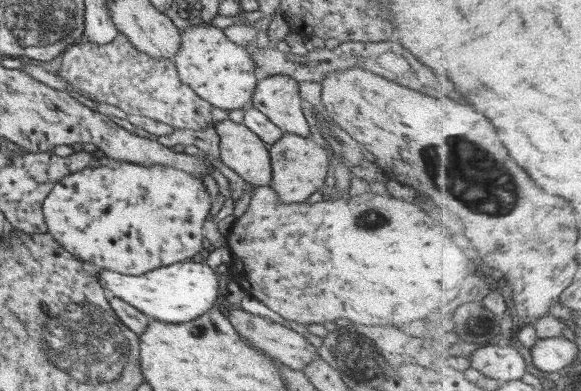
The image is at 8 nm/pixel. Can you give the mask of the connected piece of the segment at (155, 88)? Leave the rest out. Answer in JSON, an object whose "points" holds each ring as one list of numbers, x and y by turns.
{"points":[[117,34,109,46,94,46,88,40,69,45,44,68,60,76,78,94,94,103,104,102,120,108,126,115,140,115,168,124,173,129,201,131,211,124,213,106,202,100,177,75,174,63,166,58,152,58,136,47,122,34]]}

